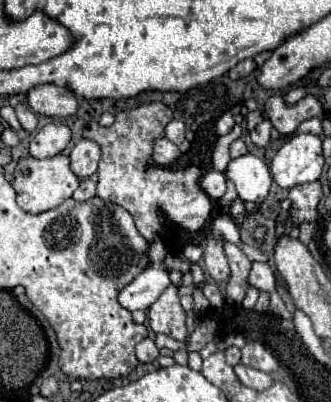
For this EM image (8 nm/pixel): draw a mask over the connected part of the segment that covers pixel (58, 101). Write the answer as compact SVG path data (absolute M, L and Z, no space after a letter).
M50 83L36 85L28 91L28 105L38 115L58 117L58 119L70 117L78 109L76 95L70 89Z

